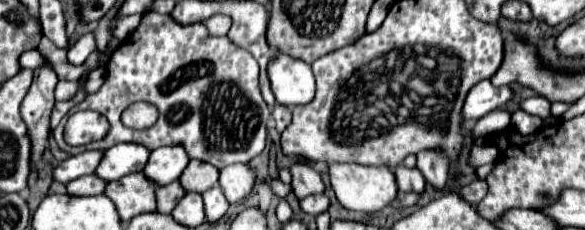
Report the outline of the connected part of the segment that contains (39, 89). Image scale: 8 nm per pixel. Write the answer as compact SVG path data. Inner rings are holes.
M48 63L34 69L32 87L20 107L22 119L28 127L28 137L32 141L32 175L28 179L30 187L38 179L38 161L42 159L42 153L46 149L46 141L48 141L48 133L50 133L48 123L50 123L50 113L54 107L56 83L58 83L58 77Z

